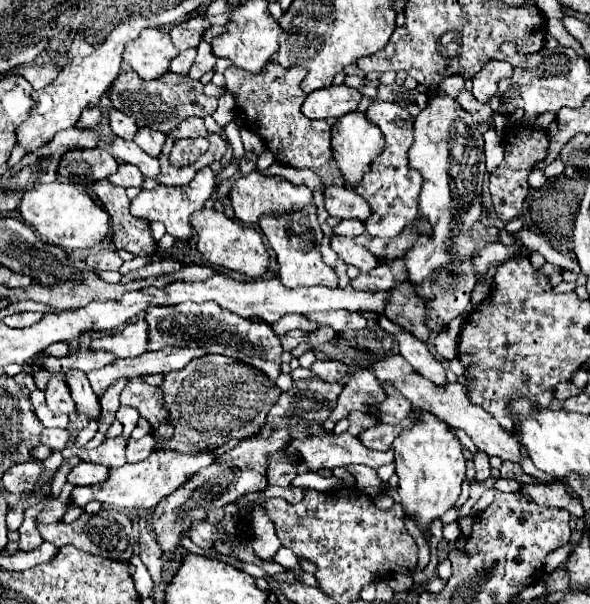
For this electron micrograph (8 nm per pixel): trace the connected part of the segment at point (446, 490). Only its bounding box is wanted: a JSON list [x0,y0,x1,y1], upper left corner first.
[392,412,466,538]

